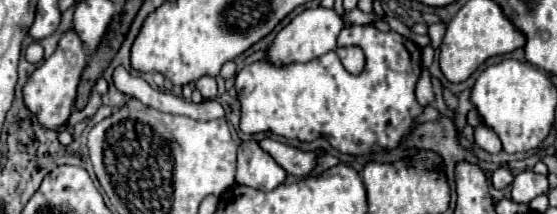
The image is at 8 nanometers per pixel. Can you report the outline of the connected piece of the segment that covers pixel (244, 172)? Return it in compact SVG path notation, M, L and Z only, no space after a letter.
M257 140L241 142L237 150L237 184L267 192L283 184L285 176L287 172L269 154L265 154L265 150L261 150Z

